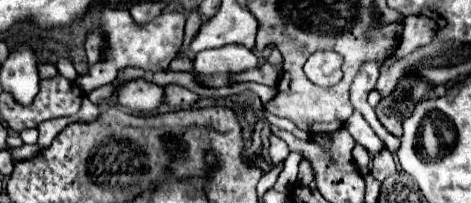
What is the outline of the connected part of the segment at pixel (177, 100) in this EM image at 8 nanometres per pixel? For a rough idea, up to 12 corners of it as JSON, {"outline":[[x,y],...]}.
{"outline":[[180,84],[166,88],[170,108],[188,108],[200,100],[198,94]]}

